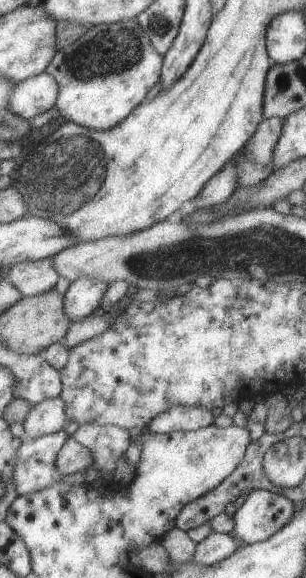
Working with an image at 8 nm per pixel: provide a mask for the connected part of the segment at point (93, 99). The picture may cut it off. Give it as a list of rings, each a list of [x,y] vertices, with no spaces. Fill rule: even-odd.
[[[137,19],[118,21],[114,24],[99,24],[70,46],[61,47],[47,68],[59,82],[60,94],[56,103],[65,121],[75,122],[88,128],[106,130],[114,128],[146,101],[147,93],[160,82],[164,55],[153,45],[150,35]]]

